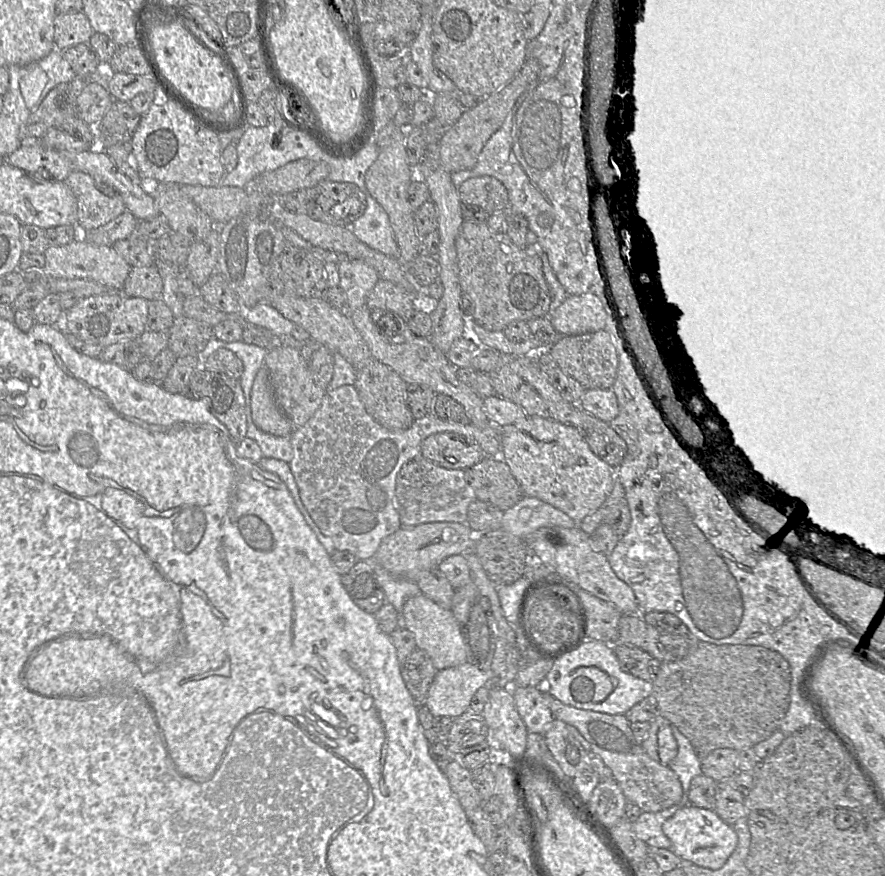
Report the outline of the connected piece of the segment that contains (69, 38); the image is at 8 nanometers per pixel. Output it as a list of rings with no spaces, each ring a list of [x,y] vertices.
[[[82,11],[55,16],[54,41],[59,50],[66,50],[80,43],[89,43],[93,33],[89,19]]]

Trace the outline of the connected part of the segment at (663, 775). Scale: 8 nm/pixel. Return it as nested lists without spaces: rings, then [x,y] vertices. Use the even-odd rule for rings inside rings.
[[[548,692],[543,693],[554,719],[575,727],[589,742],[591,751],[597,754],[611,770],[628,802],[636,804],[643,812],[659,812],[678,804],[683,795],[681,782],[676,773],[651,759],[638,742],[625,715],[610,715],[583,710],[566,705]]]

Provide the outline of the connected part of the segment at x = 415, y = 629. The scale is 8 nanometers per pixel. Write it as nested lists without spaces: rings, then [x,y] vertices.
[[[421,593],[405,602],[401,611],[401,625],[414,635],[416,647],[429,655],[437,670],[467,662],[465,643],[453,613],[424,594]]]

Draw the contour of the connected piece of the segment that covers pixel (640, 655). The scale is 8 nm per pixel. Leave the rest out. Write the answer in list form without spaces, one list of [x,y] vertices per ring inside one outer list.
[[[625,643],[613,644],[620,668],[637,678],[652,684],[661,663],[646,651]]]

